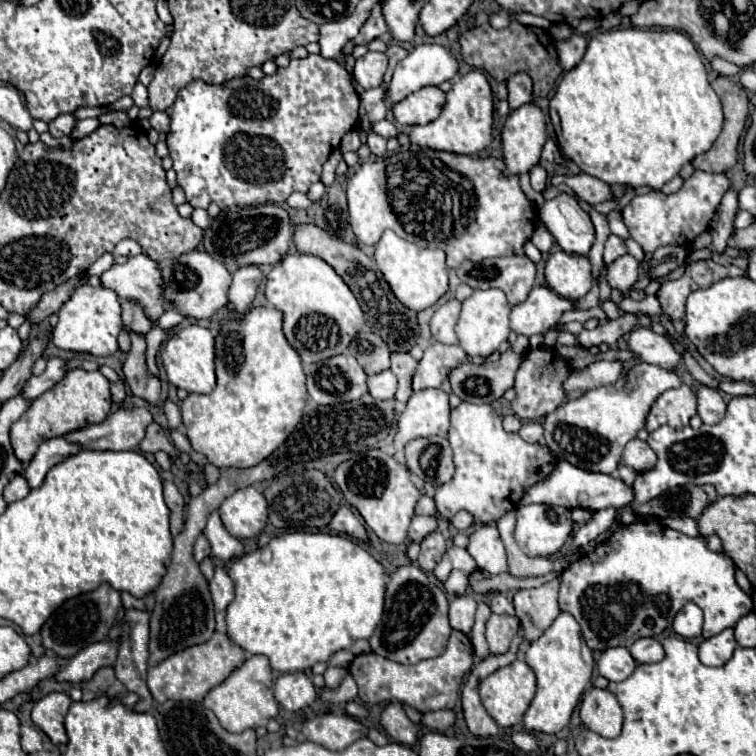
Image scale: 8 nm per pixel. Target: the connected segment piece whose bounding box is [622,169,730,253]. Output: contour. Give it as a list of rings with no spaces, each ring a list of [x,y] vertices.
[[[696,169],[694,175],[684,181],[684,187],[674,195],[650,191],[632,197],[632,201],[622,209],[622,217],[630,231],[630,237],[642,247],[644,253],[654,253],[662,245],[690,247],[700,233],[708,231],[710,221],[728,187],[730,181],[724,173],[704,173]]]

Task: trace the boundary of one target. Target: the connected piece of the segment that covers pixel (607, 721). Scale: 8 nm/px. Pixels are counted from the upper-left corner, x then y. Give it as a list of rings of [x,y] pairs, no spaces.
[[[592,689],[580,703],[582,723],[602,737],[618,737],[622,731],[622,709],[608,689]]]

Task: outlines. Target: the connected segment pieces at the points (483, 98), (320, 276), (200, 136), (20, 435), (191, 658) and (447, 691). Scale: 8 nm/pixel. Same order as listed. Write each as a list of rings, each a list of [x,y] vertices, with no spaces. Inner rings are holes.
[[[474,69],[462,75],[456,83],[452,83],[452,95],[446,95],[446,105],[440,117],[424,127],[412,127],[410,139],[420,147],[460,155],[474,155],[492,143],[492,115],[494,115],[494,97],[490,83],[482,71]]]
[[[288,253],[266,277],[266,299],[284,313],[284,335],[300,353],[302,363],[324,361],[342,355],[364,325],[358,299],[342,277],[320,257]]]
[[[308,55],[306,59],[292,59],[286,69],[278,69],[276,75],[266,75],[264,79],[248,83],[244,87],[234,89],[230,83],[224,85],[208,85],[204,81],[192,81],[188,83],[180,93],[176,103],[172,105],[172,115],[170,115],[170,133],[166,137],[168,149],[170,149],[170,159],[174,161],[174,171],[178,175],[178,185],[186,195],[186,201],[192,207],[202,207],[208,209],[210,203],[216,203],[220,209],[236,209],[236,207],[250,207],[250,205],[264,205],[264,203],[286,203],[288,195],[294,191],[308,191],[312,183],[316,183],[322,175],[322,165],[326,163],[328,155],[334,149],[334,143],[340,143],[342,137],[356,127],[358,123],[358,93],[352,87],[350,75],[344,67],[340,67],[334,59],[324,59],[322,55]]]
[[[72,369],[56,387],[42,393],[16,423],[12,423],[10,439],[14,453],[22,463],[28,463],[36,455],[40,443],[44,443],[46,439],[62,437],[72,431],[84,429],[86,425],[100,423],[108,417],[110,409],[112,409],[110,381],[100,371],[90,373],[84,369]]]
[[[214,633],[214,637],[202,645],[194,645],[190,649],[184,649],[160,665],[148,669],[148,689],[154,697],[154,701],[164,703],[166,699],[174,701],[194,701],[202,703],[204,695],[220,685],[226,677],[230,677],[232,671],[236,671],[246,661],[246,651],[234,645],[226,633]]]
[[[452,631],[452,639],[448,641],[446,651],[440,657],[420,661],[416,665],[402,665],[396,661],[388,661],[376,653],[356,655],[350,663],[350,673],[358,685],[358,697],[366,705],[388,705],[388,703],[408,703],[420,713],[438,711],[438,709],[454,709],[458,699],[458,689],[464,681],[464,675],[472,669],[474,649],[468,635],[460,631]]]

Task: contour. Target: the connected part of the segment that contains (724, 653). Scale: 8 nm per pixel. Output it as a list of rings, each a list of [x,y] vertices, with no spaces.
[[[724,629],[724,633],[718,633],[706,641],[700,643],[700,661],[704,665],[714,665],[720,667],[726,661],[730,661],[734,649],[736,649],[736,639],[734,639],[734,629]]]

